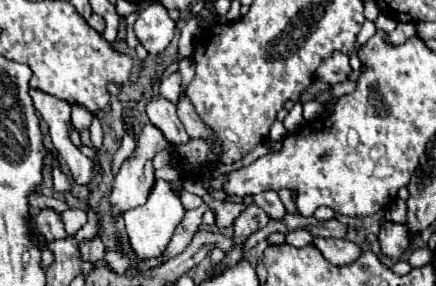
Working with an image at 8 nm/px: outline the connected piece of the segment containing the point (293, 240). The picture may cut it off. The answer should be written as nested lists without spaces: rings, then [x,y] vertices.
[[[295,229],[291,233],[287,233],[287,243],[293,247],[305,247],[313,243],[313,235],[307,229]]]

